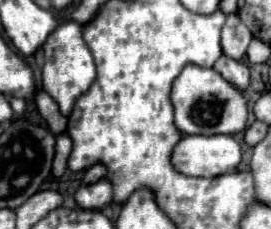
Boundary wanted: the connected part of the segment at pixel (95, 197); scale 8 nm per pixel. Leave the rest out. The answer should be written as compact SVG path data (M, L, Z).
M99 180L95 184L83 184L79 186L79 190L75 192L75 200L81 208L85 210L99 210L105 204L109 204L113 200L113 192L111 192L111 184L109 180Z

